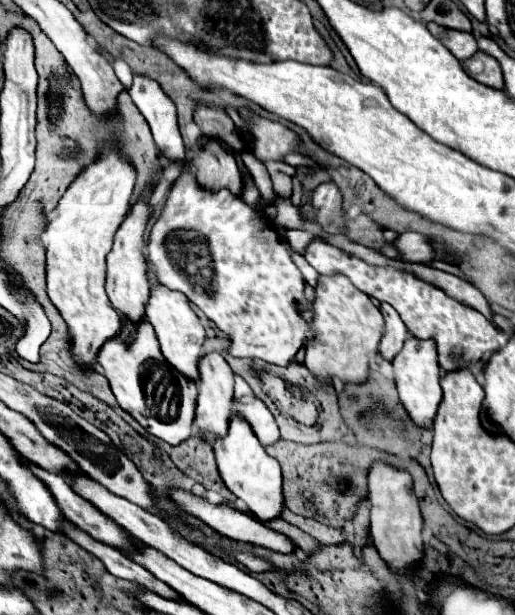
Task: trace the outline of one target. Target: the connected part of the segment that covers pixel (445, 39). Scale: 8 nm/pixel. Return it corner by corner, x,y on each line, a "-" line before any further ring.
427,24
427,30
439,38
439,42
457,58
457,60
467,60
477,52
477,40
473,34
467,32
451,32
449,28
439,28
437,24

